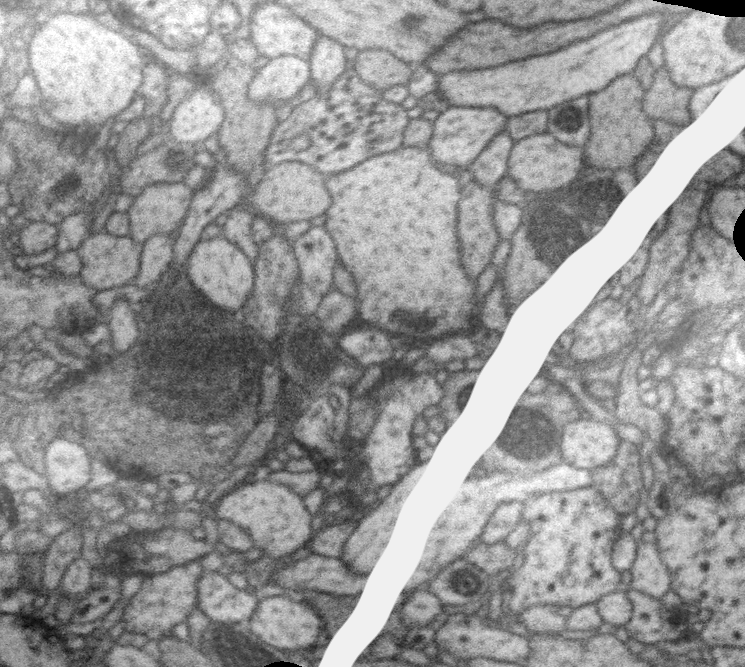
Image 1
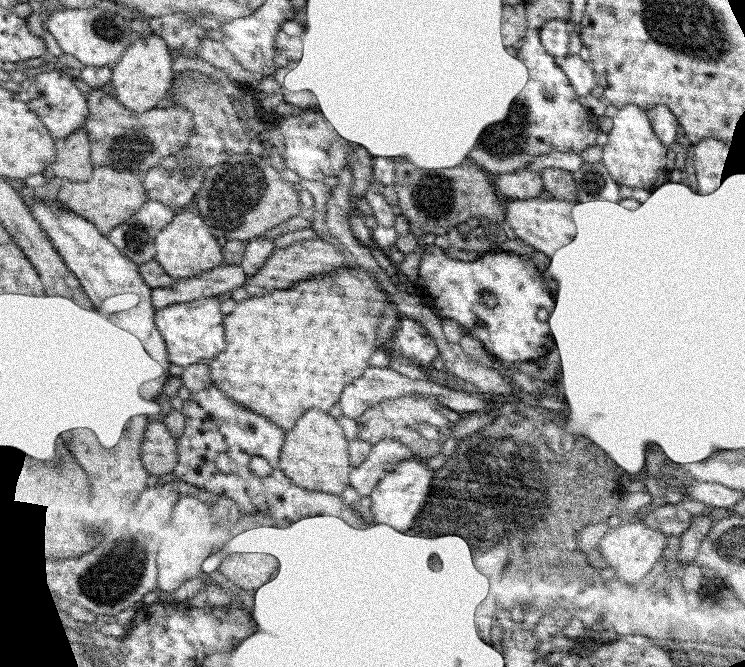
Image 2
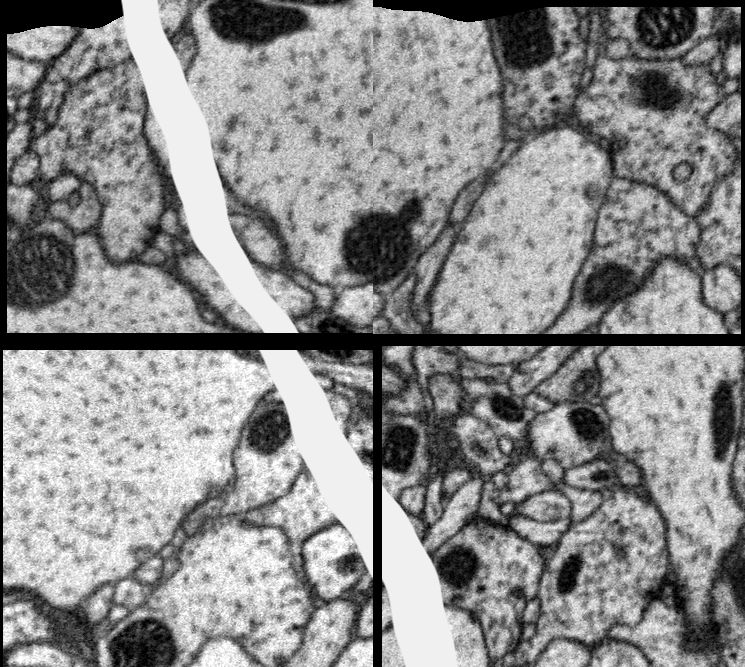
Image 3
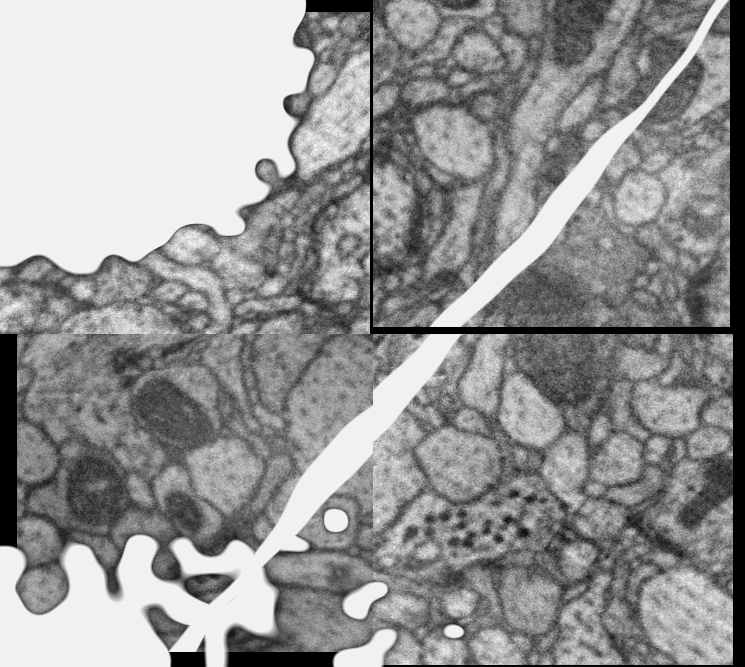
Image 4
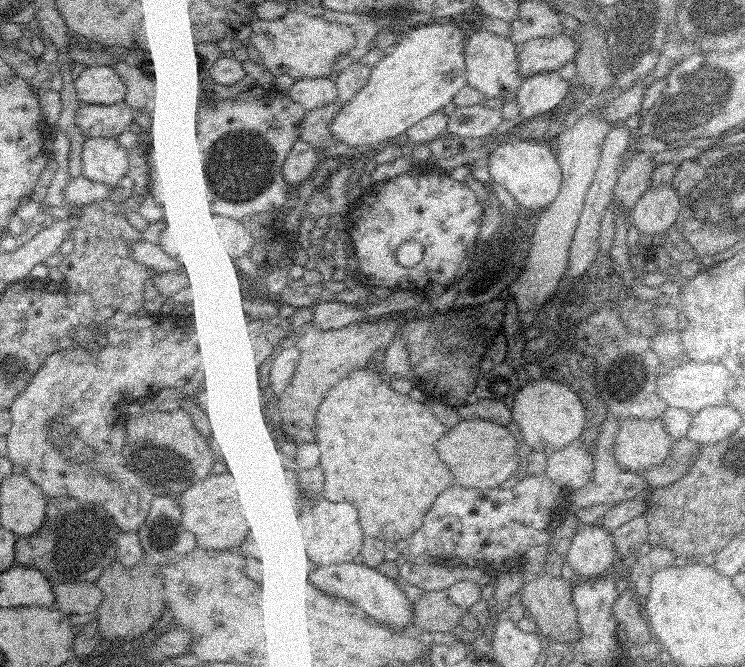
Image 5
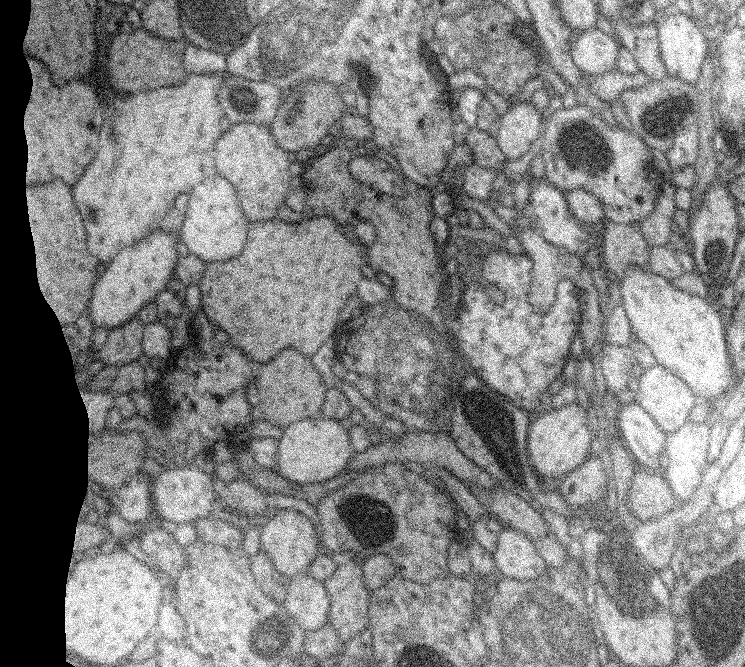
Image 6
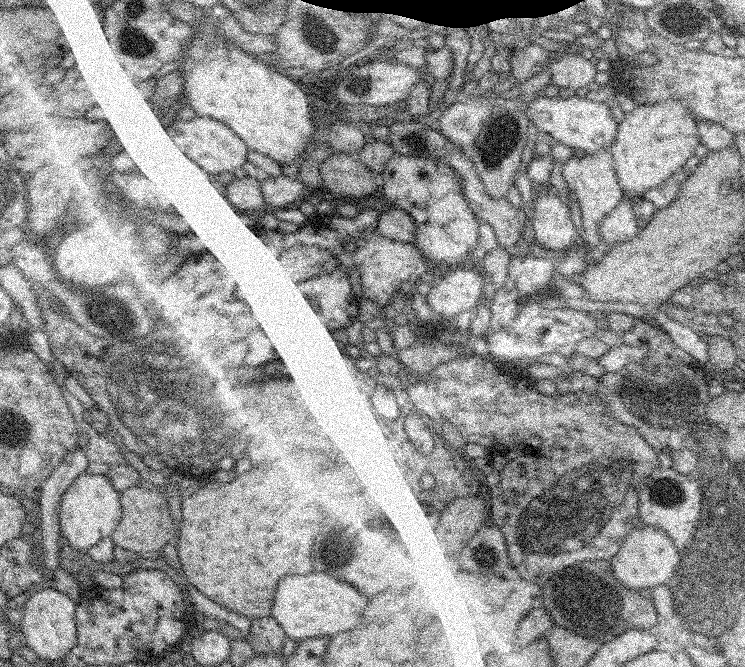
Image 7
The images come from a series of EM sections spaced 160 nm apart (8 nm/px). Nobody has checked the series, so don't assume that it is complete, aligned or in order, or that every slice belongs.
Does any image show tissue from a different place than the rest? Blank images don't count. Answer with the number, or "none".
3

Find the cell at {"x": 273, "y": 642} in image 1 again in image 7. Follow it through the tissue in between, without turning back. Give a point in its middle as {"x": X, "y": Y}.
{"x": 211, "y": 145}

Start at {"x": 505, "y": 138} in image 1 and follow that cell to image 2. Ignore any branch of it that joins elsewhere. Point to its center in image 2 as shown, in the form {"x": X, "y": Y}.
{"x": 219, "y": 282}

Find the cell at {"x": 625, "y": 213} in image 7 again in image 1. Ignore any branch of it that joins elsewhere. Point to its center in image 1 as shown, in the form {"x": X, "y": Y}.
{"x": 383, "y": 535}

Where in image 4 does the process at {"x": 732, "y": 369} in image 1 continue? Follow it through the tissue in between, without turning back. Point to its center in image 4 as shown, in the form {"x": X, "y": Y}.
{"x": 76, "y": 393}

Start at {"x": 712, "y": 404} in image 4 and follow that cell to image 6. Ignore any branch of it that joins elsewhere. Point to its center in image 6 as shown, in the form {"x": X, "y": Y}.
{"x": 321, "y": 645}

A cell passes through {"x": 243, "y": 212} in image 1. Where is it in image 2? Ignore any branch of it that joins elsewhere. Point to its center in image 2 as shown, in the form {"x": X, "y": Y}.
{"x": 384, "y": 457}

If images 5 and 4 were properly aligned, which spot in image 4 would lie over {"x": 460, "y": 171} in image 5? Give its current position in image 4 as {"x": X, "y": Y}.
{"x": 407, "y": 154}

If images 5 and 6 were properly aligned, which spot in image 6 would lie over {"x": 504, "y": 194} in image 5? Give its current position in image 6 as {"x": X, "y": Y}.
{"x": 550, "y": 400}

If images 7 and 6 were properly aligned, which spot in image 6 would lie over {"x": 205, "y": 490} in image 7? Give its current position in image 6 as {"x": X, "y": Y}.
{"x": 322, "y": 335}

